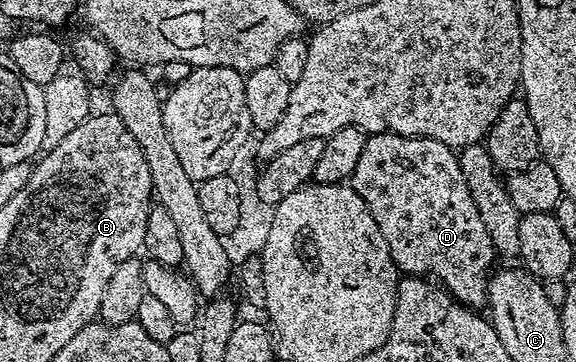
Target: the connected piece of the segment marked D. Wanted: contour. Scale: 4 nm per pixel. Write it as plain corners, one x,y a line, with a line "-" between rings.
374,133
365,140
350,184
366,203
370,215
374,215
374,223
378,223
378,231
382,231
382,239
386,239
386,247
390,247
390,255
401,274
431,279
472,310
480,311
487,306
488,278
492,276
498,258
482,223
482,215
478,215
474,195
470,195
466,175
462,175
457,150
446,143
438,143
438,139

